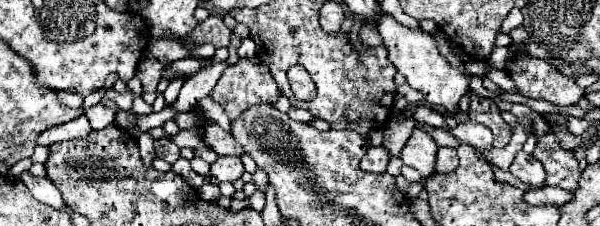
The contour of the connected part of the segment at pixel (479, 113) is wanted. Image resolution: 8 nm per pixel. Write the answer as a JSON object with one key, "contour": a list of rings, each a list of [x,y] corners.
{"contour":[[[469,92],[469,118],[477,124],[487,126],[495,134],[493,148],[503,148],[511,140],[511,128],[503,122],[501,110],[491,98],[483,98],[475,92]]]}

